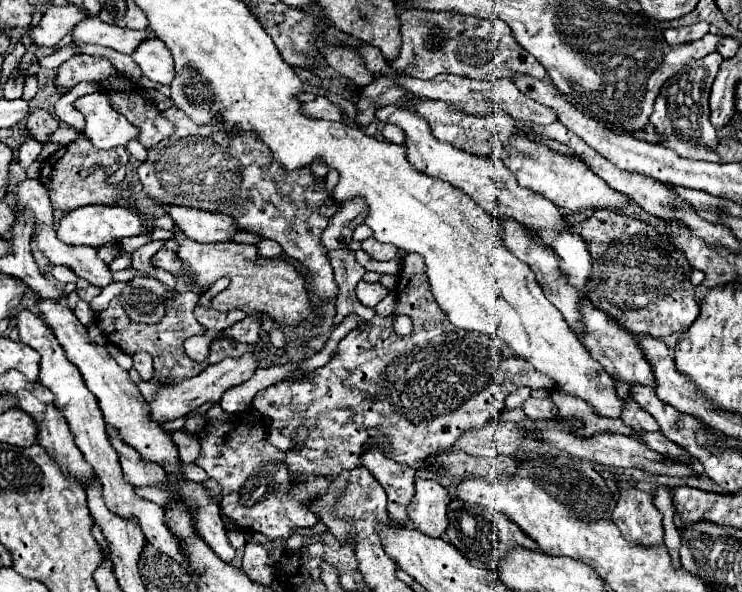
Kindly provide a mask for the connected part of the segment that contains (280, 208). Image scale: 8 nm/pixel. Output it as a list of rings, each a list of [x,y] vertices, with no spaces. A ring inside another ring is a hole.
[[[176,106],[164,110],[164,118],[176,124],[176,132],[168,140],[162,140],[156,148],[148,150],[148,160],[140,164],[138,176],[144,186],[144,192],[150,198],[154,198],[158,204],[176,204],[176,206],[192,206],[200,210],[224,212],[234,218],[238,230],[254,232],[260,238],[276,240],[290,258],[298,260],[304,268],[308,268],[308,272],[312,274],[314,292],[318,296],[326,300],[336,298],[338,286],[332,276],[332,266],[326,256],[326,248],[320,242],[320,236],[330,216],[338,208],[334,206],[334,202],[326,192],[324,186],[326,182],[316,178],[310,168],[288,172],[274,160],[270,148],[258,136],[254,136],[252,132],[244,132],[244,136],[238,132],[226,132],[224,122],[220,122],[220,118],[212,120],[210,124],[196,124]]]

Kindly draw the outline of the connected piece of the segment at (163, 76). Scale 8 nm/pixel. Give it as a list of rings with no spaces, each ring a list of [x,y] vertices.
[[[158,38],[152,40],[144,40],[144,44],[140,44],[140,48],[136,48],[136,52],[132,54],[134,62],[142,68],[144,76],[150,78],[156,84],[166,84],[170,86],[174,80],[174,60],[168,48],[164,48],[164,42],[160,42]]]

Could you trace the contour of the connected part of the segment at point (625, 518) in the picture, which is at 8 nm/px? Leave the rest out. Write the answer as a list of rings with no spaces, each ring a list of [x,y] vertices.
[[[618,482],[620,498],[612,512],[612,522],[618,524],[622,536],[634,544],[664,544],[662,514],[652,502],[652,494]]]

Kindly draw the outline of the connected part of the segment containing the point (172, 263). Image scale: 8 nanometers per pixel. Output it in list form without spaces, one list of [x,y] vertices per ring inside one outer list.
[[[158,250],[158,252],[152,256],[150,262],[152,262],[154,268],[162,268],[162,270],[174,274],[174,276],[186,276],[186,274],[188,274],[188,270],[184,268],[182,260],[180,260],[180,258],[176,256],[176,252],[172,252],[172,250]]]

